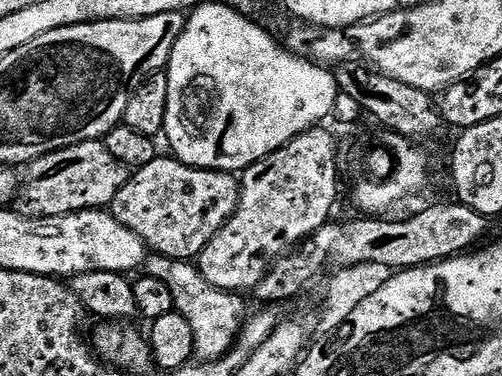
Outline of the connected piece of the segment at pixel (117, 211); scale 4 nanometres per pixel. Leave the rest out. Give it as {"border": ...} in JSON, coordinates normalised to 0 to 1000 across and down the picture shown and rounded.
{"border":[[[313,415],[291,444],[269,452],[227,519],[219,564],[233,593],[281,630],[305,676],[380,697],[462,580],[478,543],[480,484],[460,460],[388,449],[335,418]]]}

